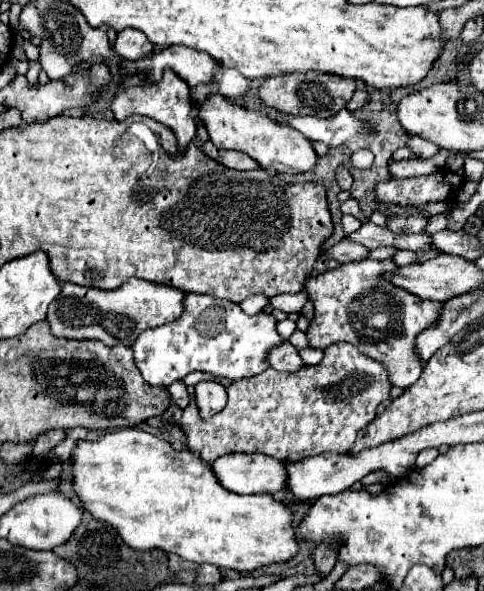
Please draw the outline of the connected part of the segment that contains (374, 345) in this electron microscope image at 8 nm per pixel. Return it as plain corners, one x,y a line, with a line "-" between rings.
367,258
309,278
303,290
315,304
315,318
311,320
307,340
311,348
321,350
337,342
349,342
387,368
391,386
409,388
419,380
423,370
415,340
423,330
437,326
443,304
423,300
383,278
383,274
391,270
397,270
393,260

